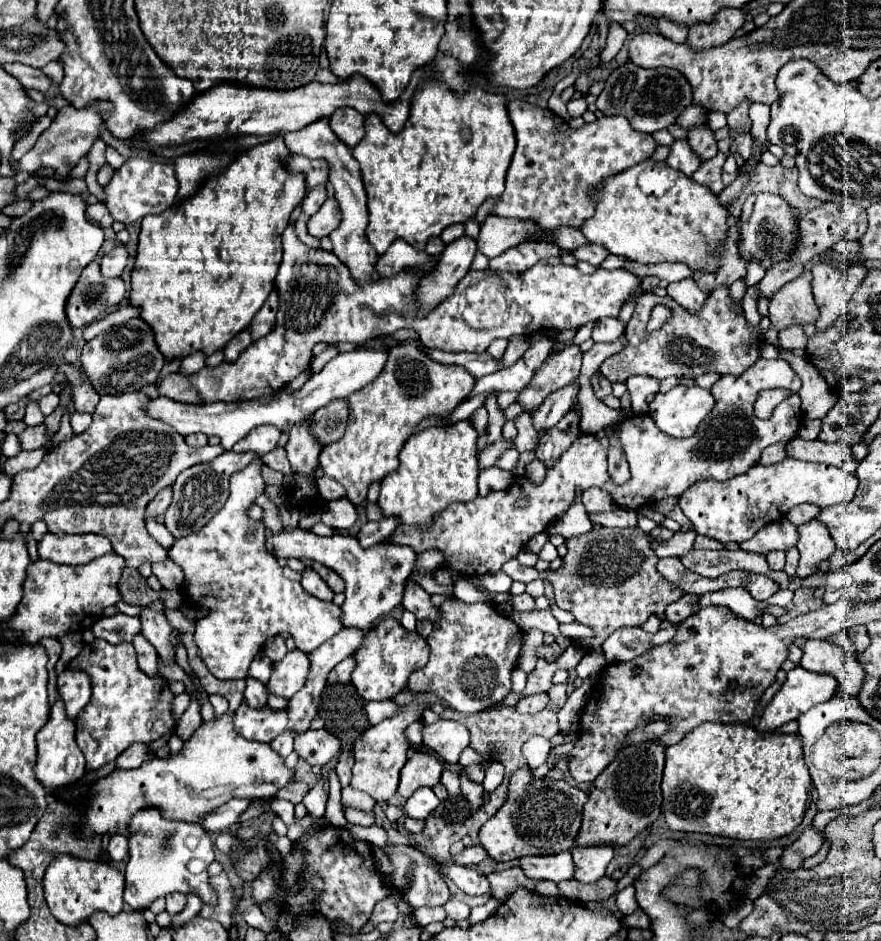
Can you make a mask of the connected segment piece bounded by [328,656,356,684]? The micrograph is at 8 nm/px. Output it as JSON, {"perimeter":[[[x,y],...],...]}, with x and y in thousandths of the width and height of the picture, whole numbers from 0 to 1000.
{"perimeter":[[[397,697],[397,699],[393,699],[393,701],[388,701],[377,714],[375,714],[375,718],[372,718],[372,723],[375,725],[386,725],[386,727],[393,727],[393,725],[397,725],[397,716],[400,716],[400,712],[404,710],[404,701]]]}

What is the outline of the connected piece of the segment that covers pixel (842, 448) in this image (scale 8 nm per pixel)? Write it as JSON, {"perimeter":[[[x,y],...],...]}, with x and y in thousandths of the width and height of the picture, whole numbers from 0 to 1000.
{"perimeter":[[[904,463],[892,474],[894,487],[906,489],[919,489],[919,491],[935,491],[951,497],[963,499],[965,504],[972,504],[974,491],[967,485],[967,476],[958,470],[933,470],[933,468],[913,468]]]}

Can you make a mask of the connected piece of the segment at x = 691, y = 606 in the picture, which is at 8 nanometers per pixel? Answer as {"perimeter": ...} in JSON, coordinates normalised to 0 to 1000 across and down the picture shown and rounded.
{"perimeter":[[[776,631],[772,638],[763,640],[756,646],[756,659],[763,661],[763,663],[770,663],[770,661],[779,659],[781,655],[785,655],[788,650],[792,650],[792,633]]]}

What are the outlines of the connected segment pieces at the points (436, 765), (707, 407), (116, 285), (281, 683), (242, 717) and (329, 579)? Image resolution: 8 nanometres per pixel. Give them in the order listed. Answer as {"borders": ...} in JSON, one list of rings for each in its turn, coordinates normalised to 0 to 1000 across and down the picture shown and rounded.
{"borders":[[[[472,799],[468,806],[463,806],[454,820],[452,842],[459,848],[465,848],[472,837],[497,833],[502,818],[502,810],[495,803],[490,803],[488,799]]],[[[765,410],[760,417],[747,417],[738,427],[738,442],[747,455],[767,465],[781,465],[792,451],[808,438],[810,421],[795,410]]],[[[102,278],[91,293],[91,300],[84,304],[77,323],[75,336],[82,349],[95,349],[114,340],[127,327],[134,327],[141,319],[143,304],[138,295],[116,293],[114,283]]],[[[338,689],[329,691],[316,706],[311,706],[309,721],[304,723],[304,733],[329,744],[345,727],[352,714],[352,695]]],[[[275,746],[266,757],[266,774],[279,786],[309,789],[313,782],[320,780],[326,769],[327,757],[309,755],[304,748],[297,752],[286,752]]],[[[343,595],[343,597],[345,599],[354,599],[354,604],[365,612],[365,616],[375,623],[377,629],[390,629],[390,616],[381,608],[377,608],[375,604],[370,604],[370,601],[361,599],[361,597],[352,597],[352,595]]]]}

